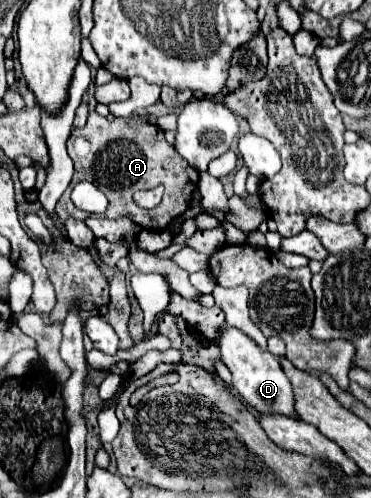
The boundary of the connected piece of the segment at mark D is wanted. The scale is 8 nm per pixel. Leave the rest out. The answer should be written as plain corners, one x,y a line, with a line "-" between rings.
225,326
225,330
221,330
219,350
221,350
221,360
233,374
233,390
251,408
255,408
259,414
281,414
287,418
297,418
293,386
285,376
277,356
273,356
267,350
261,350
251,338
247,338
237,328
231,326

